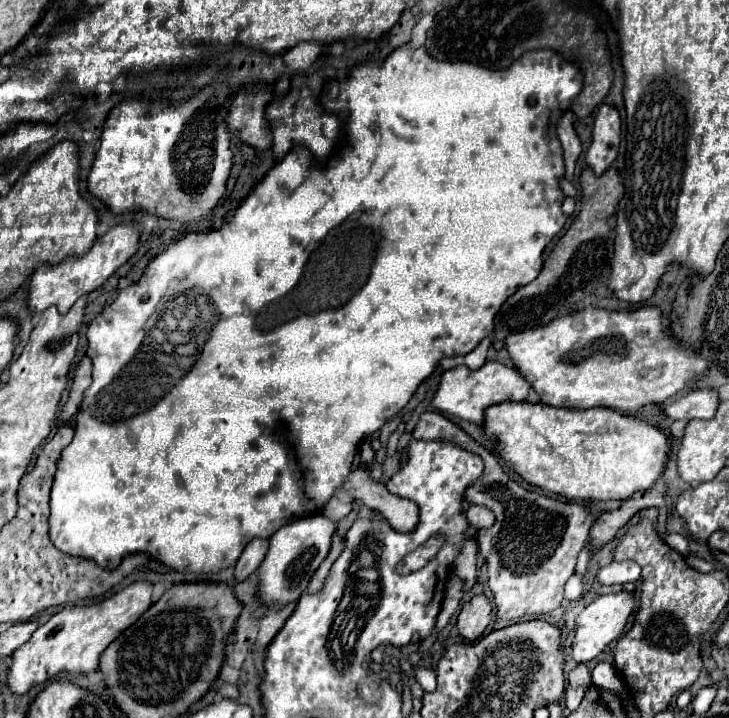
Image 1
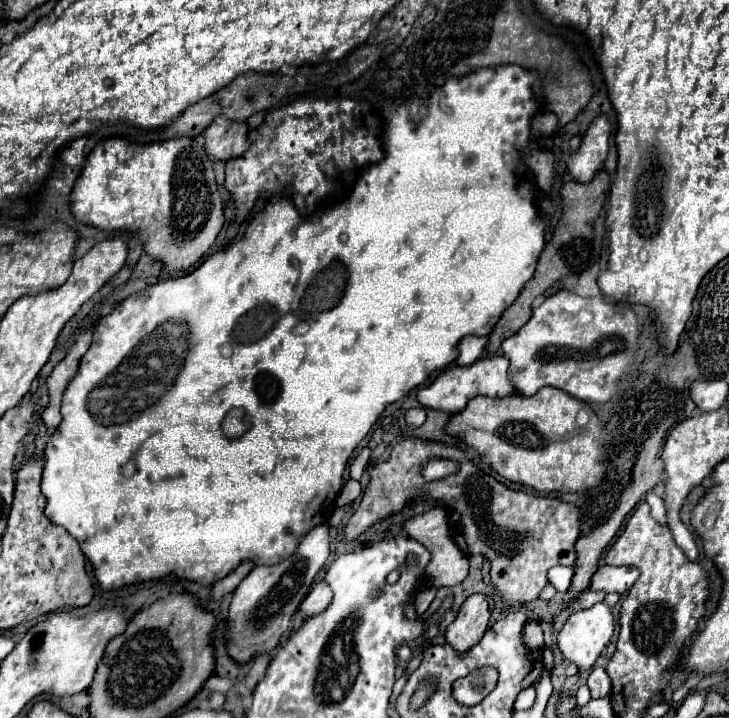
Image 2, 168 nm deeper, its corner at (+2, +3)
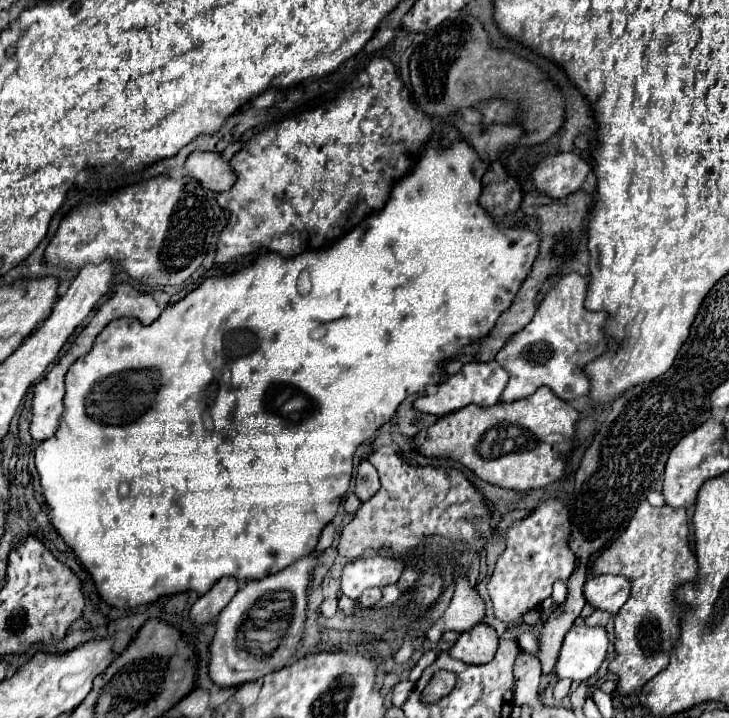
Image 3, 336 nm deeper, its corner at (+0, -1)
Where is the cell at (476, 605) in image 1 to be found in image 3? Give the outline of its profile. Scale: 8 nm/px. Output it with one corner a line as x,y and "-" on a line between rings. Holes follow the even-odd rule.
478,623
470,631
460,633
456,643
450,647
450,655
468,665
484,665
492,661
496,653
496,631
488,623

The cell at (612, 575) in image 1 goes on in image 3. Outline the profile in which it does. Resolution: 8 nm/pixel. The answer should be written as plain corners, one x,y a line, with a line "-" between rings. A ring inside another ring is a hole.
594,575
584,585
584,597
596,609
618,613
630,597
632,583
622,575

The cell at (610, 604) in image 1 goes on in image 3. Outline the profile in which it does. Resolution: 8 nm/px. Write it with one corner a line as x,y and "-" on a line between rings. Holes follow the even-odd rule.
576,623
564,637
562,651
556,663
556,675
560,679
586,681
596,675
608,651
608,633
604,627
590,627

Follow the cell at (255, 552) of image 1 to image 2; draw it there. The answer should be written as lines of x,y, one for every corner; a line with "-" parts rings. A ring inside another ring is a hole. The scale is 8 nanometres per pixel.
242,563
238,569
234,569
230,575
226,575
224,579
218,579
214,585
212,585
212,591
210,591
210,597
212,599
222,599
224,595
232,593
240,583
242,579
250,573
252,569
252,563

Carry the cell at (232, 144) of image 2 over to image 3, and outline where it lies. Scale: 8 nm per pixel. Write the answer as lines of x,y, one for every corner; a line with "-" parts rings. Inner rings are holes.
194,151
186,161
188,175
198,179
204,187
220,193
232,187
236,181
236,173
232,173
232,165
222,153
214,151

